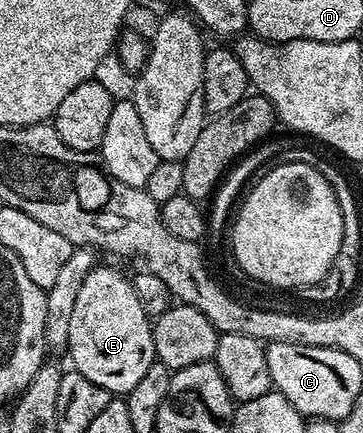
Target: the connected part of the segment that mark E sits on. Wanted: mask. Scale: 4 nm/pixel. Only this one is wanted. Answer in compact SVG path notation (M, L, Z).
M104 263L86 275L86 283L78 291L78 300L74 302L74 315L70 319L70 339L68 340L67 356L72 356L71 368L75 372L86 375L90 383L98 383L98 387L106 387L113 395L127 395L134 391L134 386L142 380L142 375L150 371L157 361L156 348L152 338L153 322L142 311L142 303L138 303L138 295L134 291L131 280L123 277L116 269L107 269Z

